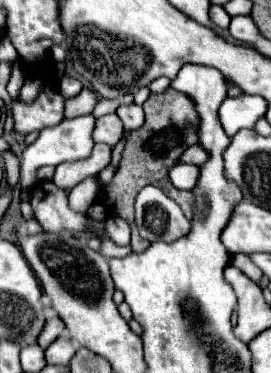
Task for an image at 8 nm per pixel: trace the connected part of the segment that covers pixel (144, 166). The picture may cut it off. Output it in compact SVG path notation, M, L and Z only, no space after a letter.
M168 88L164 94L150 94L150 98L144 102L144 112L146 112L146 122L142 128L128 132L126 138L126 146L122 152L122 160L120 166L112 178L112 182L100 184L102 186L102 198L100 204L108 210L114 212L114 216L124 218L130 226L132 226L132 240L130 246L134 252L144 252L148 248L148 242L142 240L136 232L134 220L132 220L132 202L136 198L136 192L140 192L140 188L152 184L164 190L166 196L174 198L176 204L180 204L180 208L184 210L184 214L190 218L190 206L192 206L192 192L182 192L176 190L170 180L168 180L168 168L172 168L178 158L180 152L184 152L184 148L196 144L196 110L194 104L190 102L188 96Z

